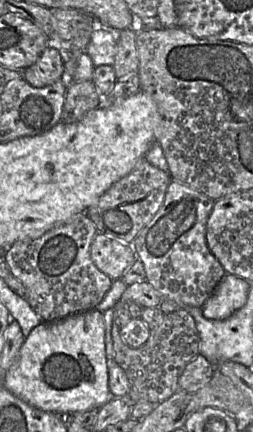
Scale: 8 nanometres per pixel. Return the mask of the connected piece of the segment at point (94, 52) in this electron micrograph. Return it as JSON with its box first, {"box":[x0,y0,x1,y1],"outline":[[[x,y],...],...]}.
{"box":[86,26,119,67],"outline":[[[98,26],[90,37],[86,53],[91,57],[95,67],[115,63],[119,30]]]}

